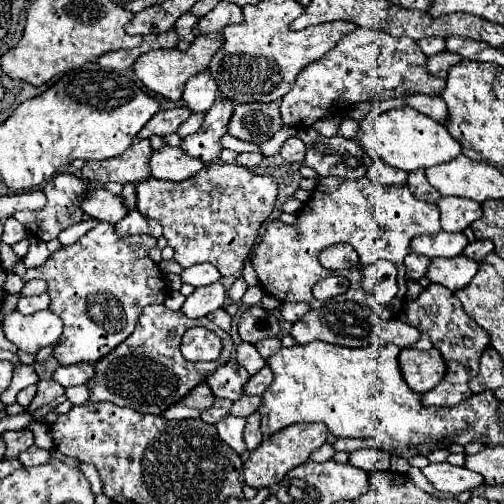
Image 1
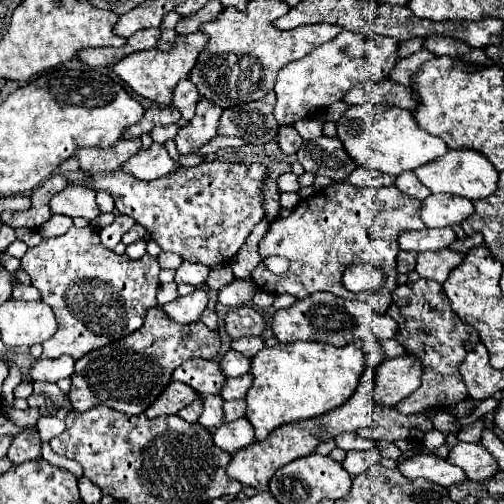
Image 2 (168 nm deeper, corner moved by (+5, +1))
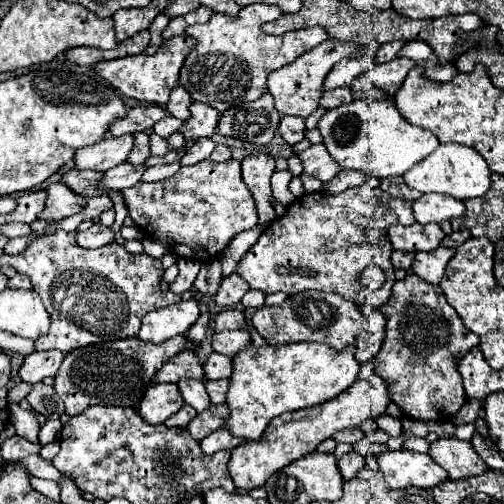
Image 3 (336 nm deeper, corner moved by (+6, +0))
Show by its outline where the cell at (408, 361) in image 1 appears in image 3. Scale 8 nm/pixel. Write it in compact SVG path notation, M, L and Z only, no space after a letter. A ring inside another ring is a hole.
M373 374L367 382L357 380L349 390L345 390L341 396L337 396L329 402L323 402L323 404L317 404L317 406L311 406L311 408L305 408L305 410L295 410L295 412L273 418L273 422L269 422L265 434L257 442L255 440L245 442L245 444L237 446L231 452L229 472L231 472L231 478L233 478L235 486L239 490L253 490L253 488L263 486L271 474L275 474L283 466L299 460L301 456L313 452L323 440L331 438L337 430L357 428L357 426L361 426L363 420L369 418L369 414L373 414L371 418L383 416L389 402L391 402L391 398L387 394L385 380L379 378L379 374ZM367 388L369 388L371 398L375 398L377 406L369 406Z

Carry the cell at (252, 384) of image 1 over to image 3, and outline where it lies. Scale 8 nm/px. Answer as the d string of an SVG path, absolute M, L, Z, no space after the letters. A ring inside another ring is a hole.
M211 380L211 382L205 384L205 388L207 388L211 404L225 404L225 394L229 390L229 380L217 380L217 382Z

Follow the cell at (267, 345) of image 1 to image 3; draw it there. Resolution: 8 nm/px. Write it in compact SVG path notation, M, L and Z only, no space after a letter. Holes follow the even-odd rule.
M231 330L231 332L215 332L213 334L213 350L223 354L223 356L229 356L233 358L237 354L237 350L245 348L247 344L251 342L251 336L249 332L245 330Z

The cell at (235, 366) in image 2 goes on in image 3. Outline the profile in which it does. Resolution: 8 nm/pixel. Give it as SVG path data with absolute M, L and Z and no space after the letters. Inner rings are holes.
M211 352L207 362L203 364L203 370L205 370L205 380L221 380L221 378L231 376L233 364L231 364L231 358L221 356L217 352Z

